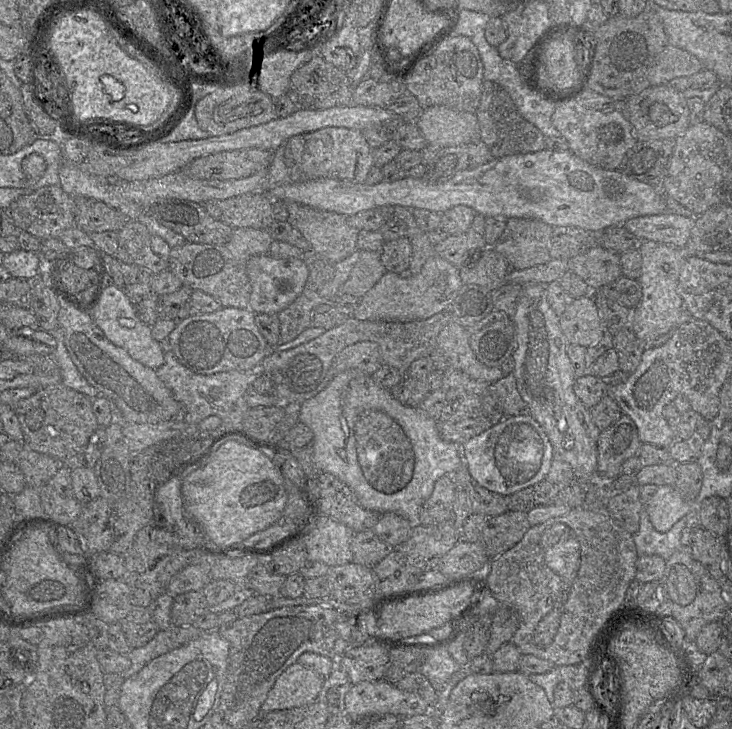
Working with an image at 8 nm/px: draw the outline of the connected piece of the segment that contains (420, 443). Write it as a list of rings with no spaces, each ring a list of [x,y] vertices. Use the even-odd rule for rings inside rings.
[[[350,369],[337,374],[331,382],[314,397],[301,404],[299,422],[305,424],[314,435],[313,463],[318,471],[328,472],[343,481],[355,494],[358,502],[366,509],[380,513],[397,513],[411,523],[418,523],[418,514],[421,505],[433,492],[436,481],[445,475],[453,475],[463,466],[461,445],[445,441],[438,432],[437,418],[431,417],[420,407],[410,407],[403,405],[390,393],[390,389],[385,389],[374,382],[371,375],[357,369]]]

